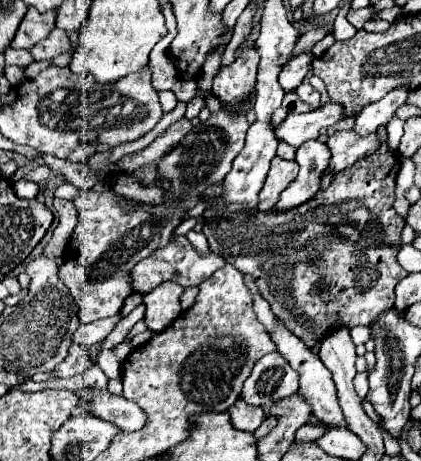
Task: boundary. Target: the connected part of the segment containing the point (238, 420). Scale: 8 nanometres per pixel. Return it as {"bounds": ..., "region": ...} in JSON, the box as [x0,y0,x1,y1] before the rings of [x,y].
{"bounds":[228,399,266,433],"region":[[[238,399],[238,401],[228,409],[228,413],[230,413],[230,421],[232,421],[232,425],[234,425],[236,429],[240,429],[240,431],[250,431],[250,433],[256,431],[256,429],[262,425],[264,417],[266,417],[264,409],[246,405],[246,401],[242,401],[242,399]]]}

